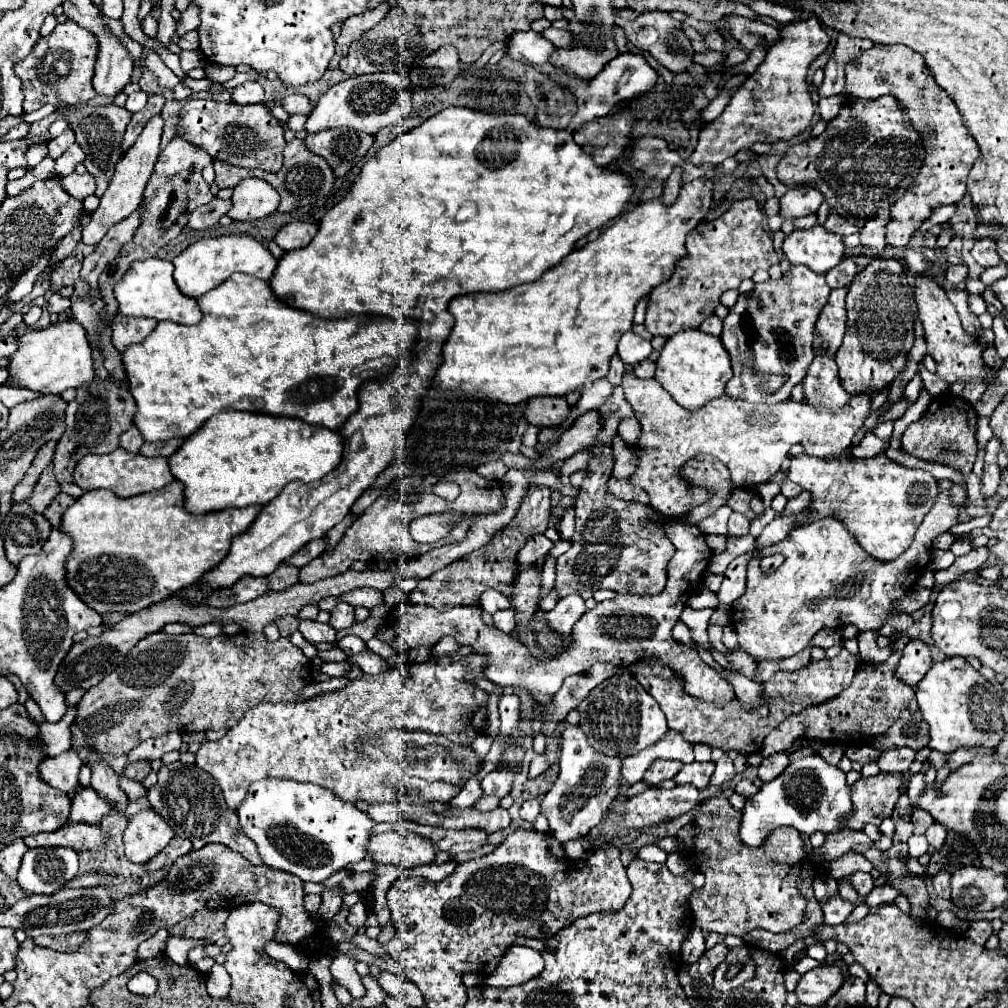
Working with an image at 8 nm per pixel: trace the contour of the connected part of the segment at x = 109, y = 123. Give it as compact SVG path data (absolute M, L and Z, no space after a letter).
M84 105L84 107L78 107L70 115L70 127L76 133L76 143L86 153L84 165L94 175L96 185L98 185L96 187L96 197L104 195L104 191L108 189L108 183L110 183L110 179L114 175L114 165L122 159L120 143L122 143L122 137L126 133L126 125L128 125L130 117L132 117L130 111L126 111L122 107L116 107L116 105L102 105L102 107Z

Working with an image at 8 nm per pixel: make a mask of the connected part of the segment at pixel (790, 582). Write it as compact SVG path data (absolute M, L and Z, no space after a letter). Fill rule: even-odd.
M942 491L938 495L934 507L930 509L930 513L924 517L920 529L916 531L914 543L900 555L900 559L894 559L894 561L878 561L872 555L868 555L858 545L856 537L846 529L846 525L836 517L824 517L824 519L818 519L810 525L796 527L794 531L790 531L790 535L784 541L760 549L758 555L754 555L748 561L748 565L746 565L748 567L746 593L732 603L732 625L738 633L738 641L744 645L746 643L756 645L756 651L750 647L748 653L752 653L756 659L760 657L760 661L764 661L764 659L780 661L780 659L786 659L786 657L800 653L804 647L810 645L812 637L826 627L838 629L842 625L852 623L860 631L876 629L882 625L892 625L896 631L902 631L902 633L908 631L912 625L916 625L916 619L910 613L896 611L894 601L898 601L902 595L906 595L906 591L918 581L918 577L926 569L928 561L932 559L934 539L938 535L950 531L958 523L960 509L962 509L960 505L952 503L950 493ZM774 553L782 553L786 557L786 561L772 575L764 575L760 569L760 561L766 555L774 555Z

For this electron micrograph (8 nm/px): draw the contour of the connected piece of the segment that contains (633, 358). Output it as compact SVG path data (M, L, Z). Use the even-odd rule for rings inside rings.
M624 333L620 343L618 343L618 355L626 365L636 365L644 359L648 359L648 355L652 353L652 345L650 341L634 335L634 333Z

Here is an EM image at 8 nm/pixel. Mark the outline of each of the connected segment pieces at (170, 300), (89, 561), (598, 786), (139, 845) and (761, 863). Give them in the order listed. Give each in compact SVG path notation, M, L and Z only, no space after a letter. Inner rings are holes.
M144 259L144 261L134 261L130 265L126 277L114 287L114 295L120 305L122 315L134 315L134 317L154 317L158 321L174 321L180 325L196 325L202 321L202 311L198 307L198 301L194 297L186 297L174 277L174 265L164 259Z
M172 481L160 491L134 495L134 497L118 497L110 489L94 489L76 499L72 507L62 515L62 529L74 537L74 553L68 567L70 587L82 595L82 601L90 605L96 613L136 613L152 603L164 601L172 593L200 581L208 571L212 571L230 551L230 543L234 537L246 533L250 525L256 521L262 505L250 505L242 509L224 509L212 511L204 515L194 515L186 511L184 485L180 481Z
M568 725L562 731L558 767L558 777L542 799L542 815L546 815L554 837L564 843L588 835L610 809L622 787L622 759L598 753L590 747L580 725Z
M142 809L130 819L124 831L126 857L132 863L148 863L170 843L172 837L174 831L154 809Z
M722 791L704 799L690 821L690 827L694 827L692 855L698 859L698 871L706 877L704 887L694 889L690 895L694 925L702 931L724 935L746 935L752 929L768 929L772 933L790 931L806 915L806 899L800 893L798 879L802 871L818 877L822 867L810 861L796 829L778 827L760 847L748 847L740 839L740 823L742 811L734 809Z

